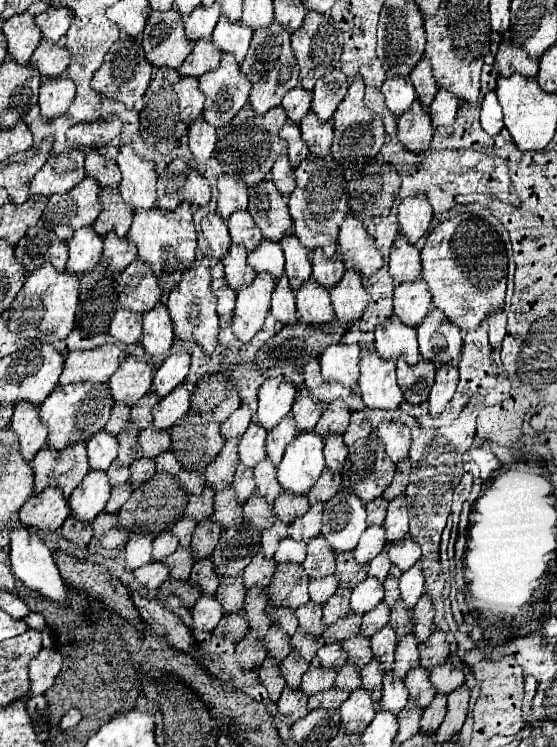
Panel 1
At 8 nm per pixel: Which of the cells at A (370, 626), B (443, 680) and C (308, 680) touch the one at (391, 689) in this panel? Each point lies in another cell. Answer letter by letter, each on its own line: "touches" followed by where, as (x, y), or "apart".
A: apart
B: apart
C: apart

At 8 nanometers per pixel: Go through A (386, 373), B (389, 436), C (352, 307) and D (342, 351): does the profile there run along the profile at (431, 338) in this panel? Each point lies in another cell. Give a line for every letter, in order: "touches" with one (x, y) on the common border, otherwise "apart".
A: apart
B: apart
C: apart
D: apart

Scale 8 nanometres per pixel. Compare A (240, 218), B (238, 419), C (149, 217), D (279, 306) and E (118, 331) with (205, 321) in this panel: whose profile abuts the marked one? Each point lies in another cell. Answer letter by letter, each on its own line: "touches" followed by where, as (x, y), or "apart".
A: apart
B: apart
C: touches (181, 277)
D: apart
E: apart

